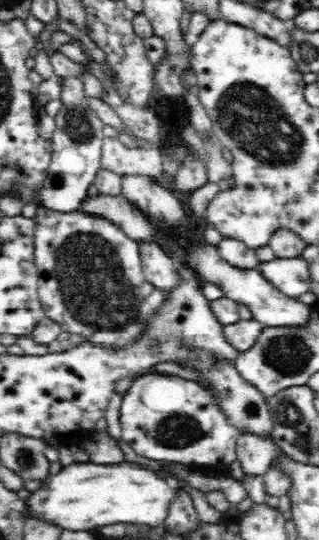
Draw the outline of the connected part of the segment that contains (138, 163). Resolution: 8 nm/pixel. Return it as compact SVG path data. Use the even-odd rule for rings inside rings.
M104 137L101 165L117 172L139 172L161 176L161 155L159 146L127 148L118 138Z

